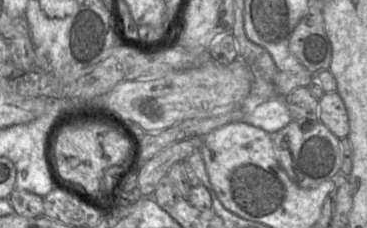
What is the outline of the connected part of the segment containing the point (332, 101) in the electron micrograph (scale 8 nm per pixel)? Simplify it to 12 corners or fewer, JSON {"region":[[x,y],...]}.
{"region":[[337,92],[319,98],[318,119],[339,139],[350,127]]}

